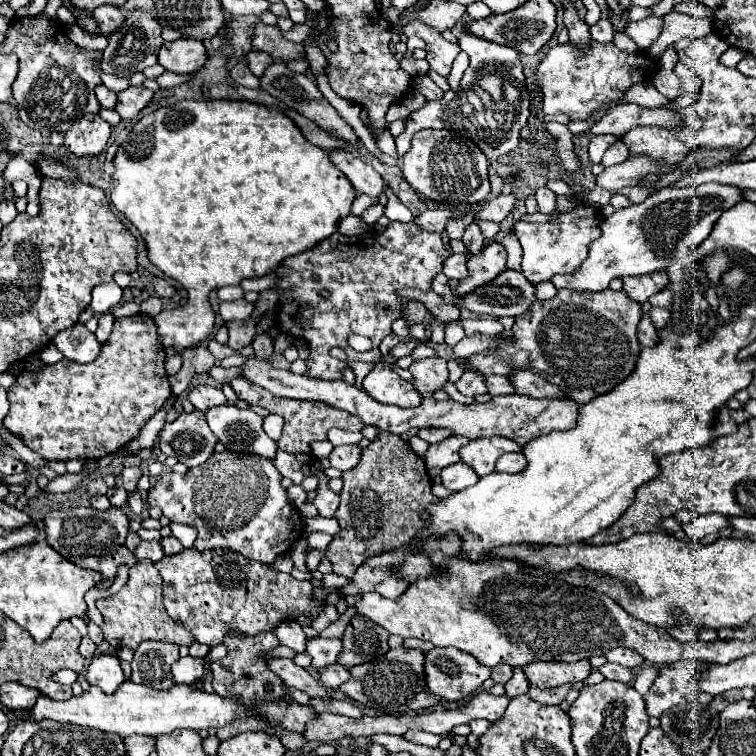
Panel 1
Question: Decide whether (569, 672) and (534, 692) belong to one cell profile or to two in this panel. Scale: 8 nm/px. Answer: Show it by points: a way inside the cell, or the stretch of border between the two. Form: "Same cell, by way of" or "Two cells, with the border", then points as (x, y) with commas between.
Two cells, with the border (530, 686), (539, 687), (539, 689), (552, 689), (555, 687), (560, 687), (561, 685), (567, 683), (573, 684)

